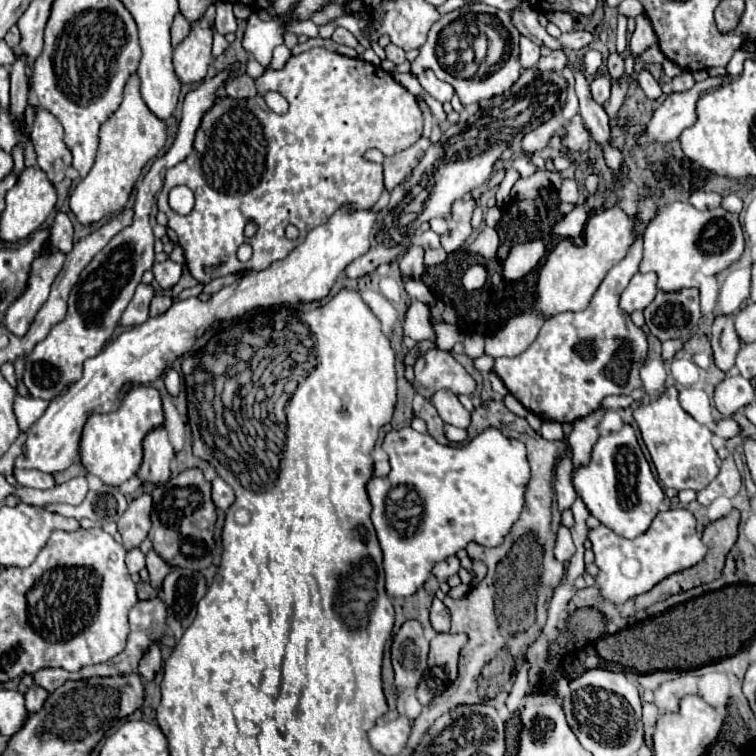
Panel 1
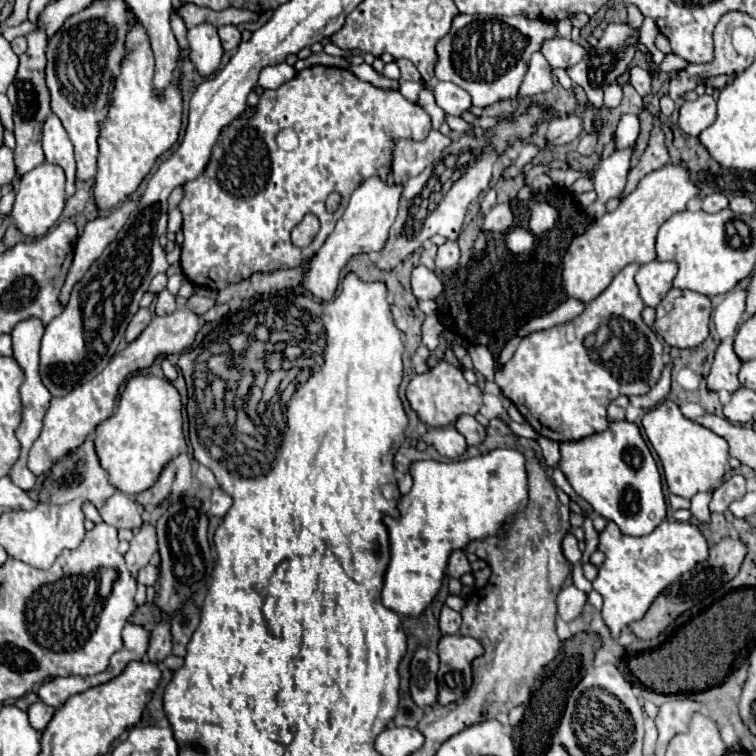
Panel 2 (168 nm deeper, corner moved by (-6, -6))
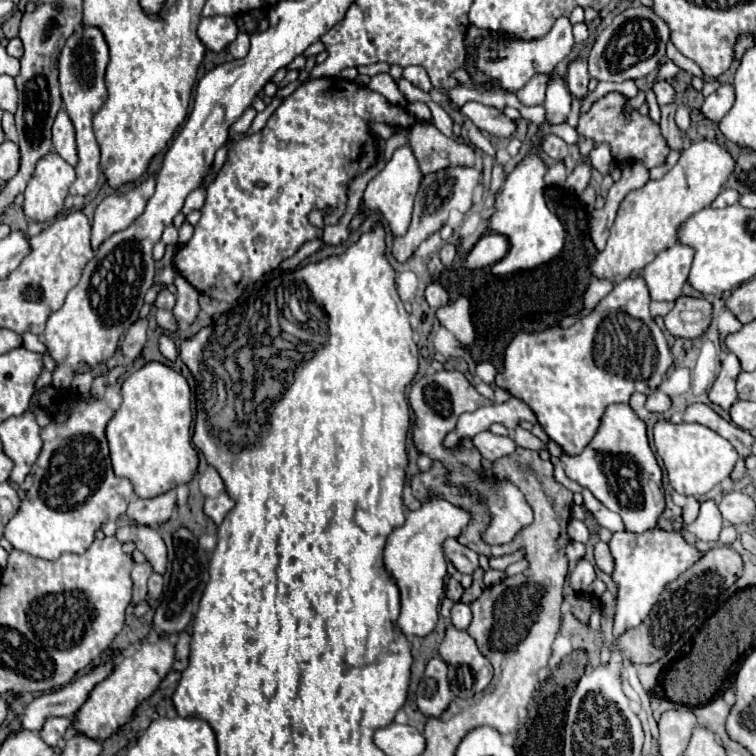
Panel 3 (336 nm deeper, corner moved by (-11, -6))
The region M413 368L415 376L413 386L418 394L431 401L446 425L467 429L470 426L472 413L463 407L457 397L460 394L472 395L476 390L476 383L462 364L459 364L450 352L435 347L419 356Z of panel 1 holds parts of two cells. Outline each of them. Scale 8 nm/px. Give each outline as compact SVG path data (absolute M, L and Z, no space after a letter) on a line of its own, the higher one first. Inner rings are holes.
M431 348L417 358L414 368L415 390L430 400L437 390L449 389L456 395L472 395L475 381L450 352Z
M441 389L433 394L430 401L446 425L467 429L470 426L472 413L463 407L457 397L458 395L449 389Z

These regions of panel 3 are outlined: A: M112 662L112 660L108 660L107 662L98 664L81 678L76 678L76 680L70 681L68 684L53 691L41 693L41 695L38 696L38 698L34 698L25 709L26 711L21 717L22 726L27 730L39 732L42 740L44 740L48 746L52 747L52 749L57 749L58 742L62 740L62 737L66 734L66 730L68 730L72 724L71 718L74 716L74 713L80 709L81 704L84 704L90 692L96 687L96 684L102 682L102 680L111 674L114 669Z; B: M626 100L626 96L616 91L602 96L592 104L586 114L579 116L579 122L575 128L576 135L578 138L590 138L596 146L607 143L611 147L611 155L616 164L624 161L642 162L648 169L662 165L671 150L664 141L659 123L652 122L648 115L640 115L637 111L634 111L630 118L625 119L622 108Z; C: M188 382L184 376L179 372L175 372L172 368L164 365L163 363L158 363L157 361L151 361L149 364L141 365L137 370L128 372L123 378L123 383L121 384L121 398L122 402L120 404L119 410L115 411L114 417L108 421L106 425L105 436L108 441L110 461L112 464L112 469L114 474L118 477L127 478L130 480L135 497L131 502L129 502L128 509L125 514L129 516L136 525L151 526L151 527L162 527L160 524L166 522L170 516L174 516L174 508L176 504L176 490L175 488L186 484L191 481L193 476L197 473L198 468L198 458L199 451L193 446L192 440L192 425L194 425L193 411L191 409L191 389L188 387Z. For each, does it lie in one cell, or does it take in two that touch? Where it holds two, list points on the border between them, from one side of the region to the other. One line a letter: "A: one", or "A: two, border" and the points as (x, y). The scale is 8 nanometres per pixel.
A: two, border (70, 719), (62, 715), (49, 716), (43, 722), (39, 732)
B: one
C: two, border (174, 489), (170, 488), (149, 498), (135, 497)

